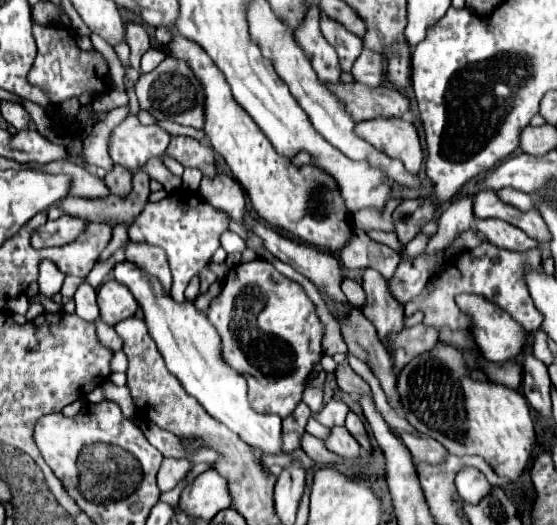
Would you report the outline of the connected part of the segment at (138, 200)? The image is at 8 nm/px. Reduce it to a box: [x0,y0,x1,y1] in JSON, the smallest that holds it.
[61,170,149,226]

